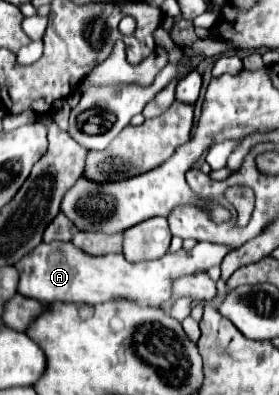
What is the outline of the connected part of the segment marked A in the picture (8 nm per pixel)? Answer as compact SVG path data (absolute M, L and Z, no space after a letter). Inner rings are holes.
M40 243L26 259L16 263L20 271L18 293L30 299L38 299L42 303L88 303L98 305L116 299L128 299L140 305L162 307L172 299L172 283L182 275L192 275L198 270L207 271L214 265L220 265L224 257L230 253L224 245L214 243L198 243L192 251L176 251L166 253L162 259L156 261L140 261L130 263L124 255L102 255L92 257L84 251L76 249L72 243Z

